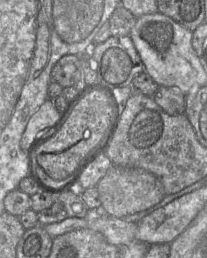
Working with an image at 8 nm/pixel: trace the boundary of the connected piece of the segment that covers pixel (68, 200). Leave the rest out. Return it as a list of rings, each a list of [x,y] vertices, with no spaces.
[[[78,188],[75,192],[66,192],[55,197],[51,207],[38,212],[38,225],[57,223],[72,217],[84,218],[88,207],[80,196],[81,190]]]

